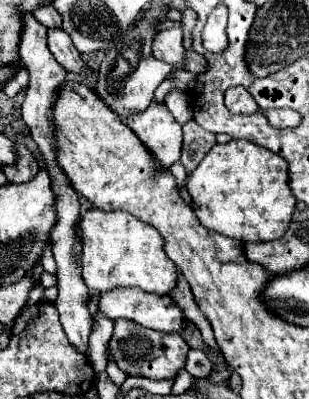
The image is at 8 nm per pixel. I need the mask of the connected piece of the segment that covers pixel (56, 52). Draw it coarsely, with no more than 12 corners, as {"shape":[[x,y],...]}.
{"shape":[[63,29],[47,31],[53,57],[77,75],[93,75]]}

